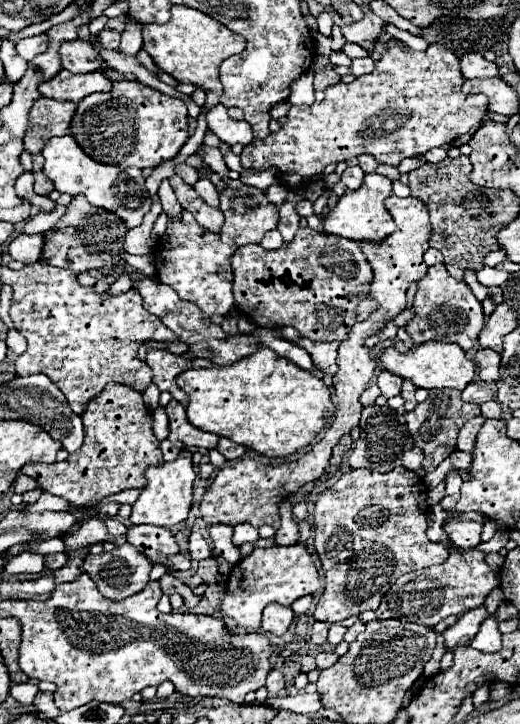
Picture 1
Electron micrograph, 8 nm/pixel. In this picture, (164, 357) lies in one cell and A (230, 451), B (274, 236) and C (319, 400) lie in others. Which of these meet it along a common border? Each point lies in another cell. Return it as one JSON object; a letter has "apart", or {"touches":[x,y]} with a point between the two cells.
{"A":"apart","B":"apart","C":{"touches":[180,387]}}

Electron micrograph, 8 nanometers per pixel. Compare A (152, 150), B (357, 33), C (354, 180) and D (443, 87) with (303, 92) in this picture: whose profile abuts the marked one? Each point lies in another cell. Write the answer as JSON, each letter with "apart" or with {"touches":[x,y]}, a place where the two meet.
{"A":"apart","B":"apart","C":"apart","D":{"touches":[303,104]}}

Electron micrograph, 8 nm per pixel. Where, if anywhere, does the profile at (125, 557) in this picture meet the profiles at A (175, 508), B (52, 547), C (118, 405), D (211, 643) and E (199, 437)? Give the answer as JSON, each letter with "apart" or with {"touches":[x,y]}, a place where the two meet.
{"A":"apart","B":"apart","C":"apart","D":{"touches":[111,598]},"E":"apart"}

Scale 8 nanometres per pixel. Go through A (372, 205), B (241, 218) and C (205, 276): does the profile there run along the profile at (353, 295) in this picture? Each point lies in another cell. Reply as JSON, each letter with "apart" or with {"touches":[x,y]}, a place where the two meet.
{"A":{"touches":[339,235]},"B":{"touches":[248,243]},"C":{"touches":[232,277]}}

